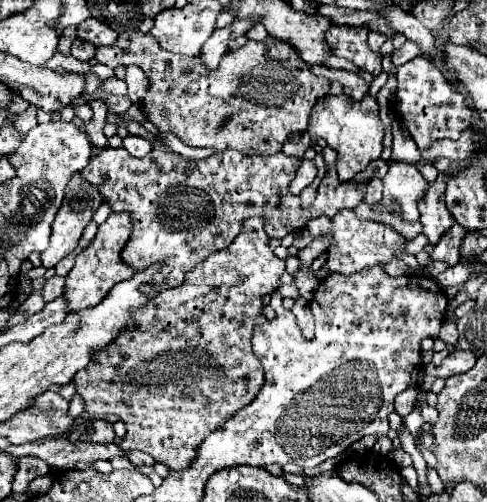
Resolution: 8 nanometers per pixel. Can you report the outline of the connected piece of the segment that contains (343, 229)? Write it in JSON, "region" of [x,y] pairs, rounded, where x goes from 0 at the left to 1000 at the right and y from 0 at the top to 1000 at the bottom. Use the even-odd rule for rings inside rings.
{"region":[[[702,416],[686,436],[678,436],[682,444],[682,488],[674,496],[674,520],[665,524],[657,552],[669,552],[686,540],[719,548],[731,540],[743,540],[747,532],[768,532],[768,528],[784,528],[797,524],[805,516],[817,512],[821,500],[834,500],[834,472],[825,464],[817,464],[805,448],[768,440],[768,436],[735,436],[727,420],[719,416]]]}

